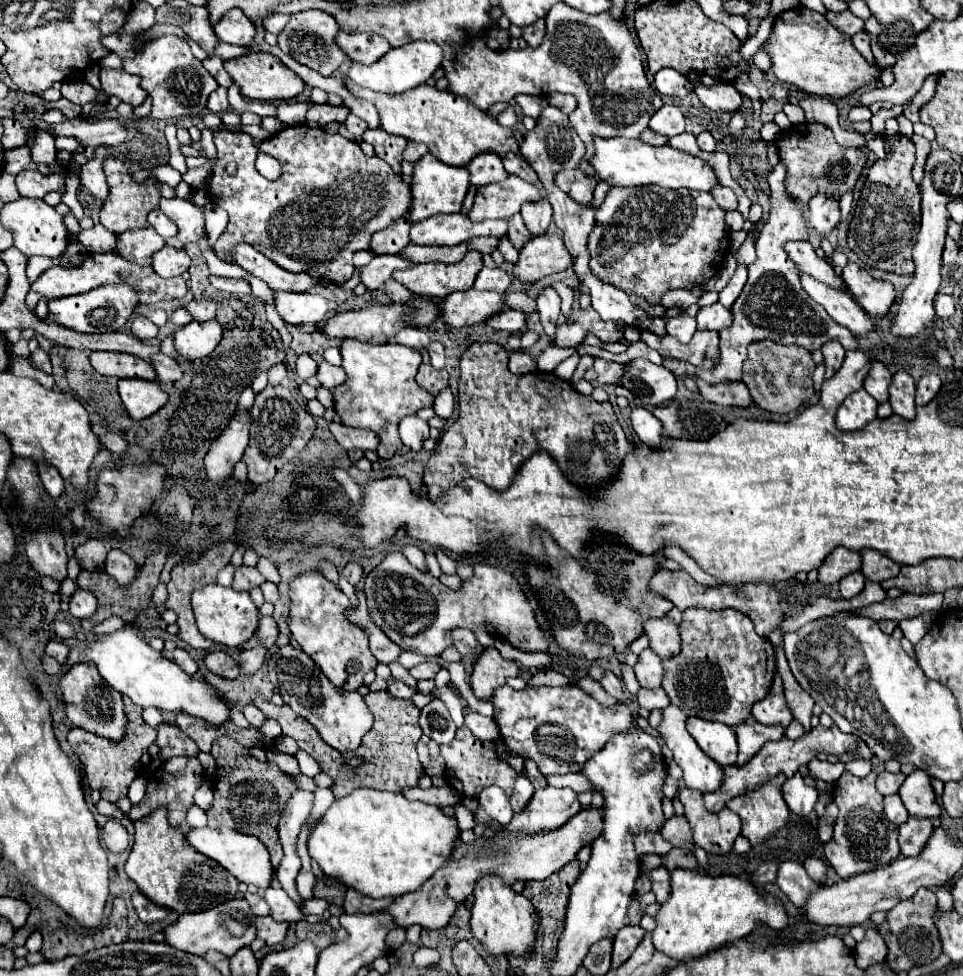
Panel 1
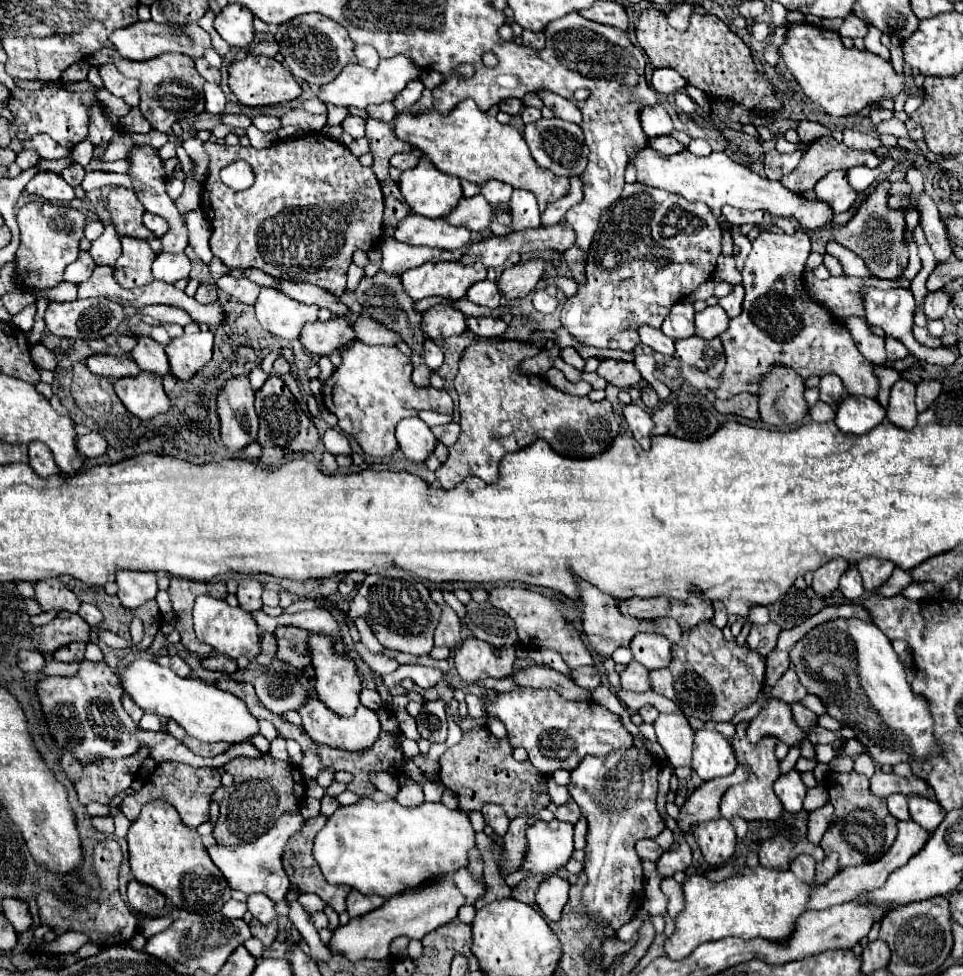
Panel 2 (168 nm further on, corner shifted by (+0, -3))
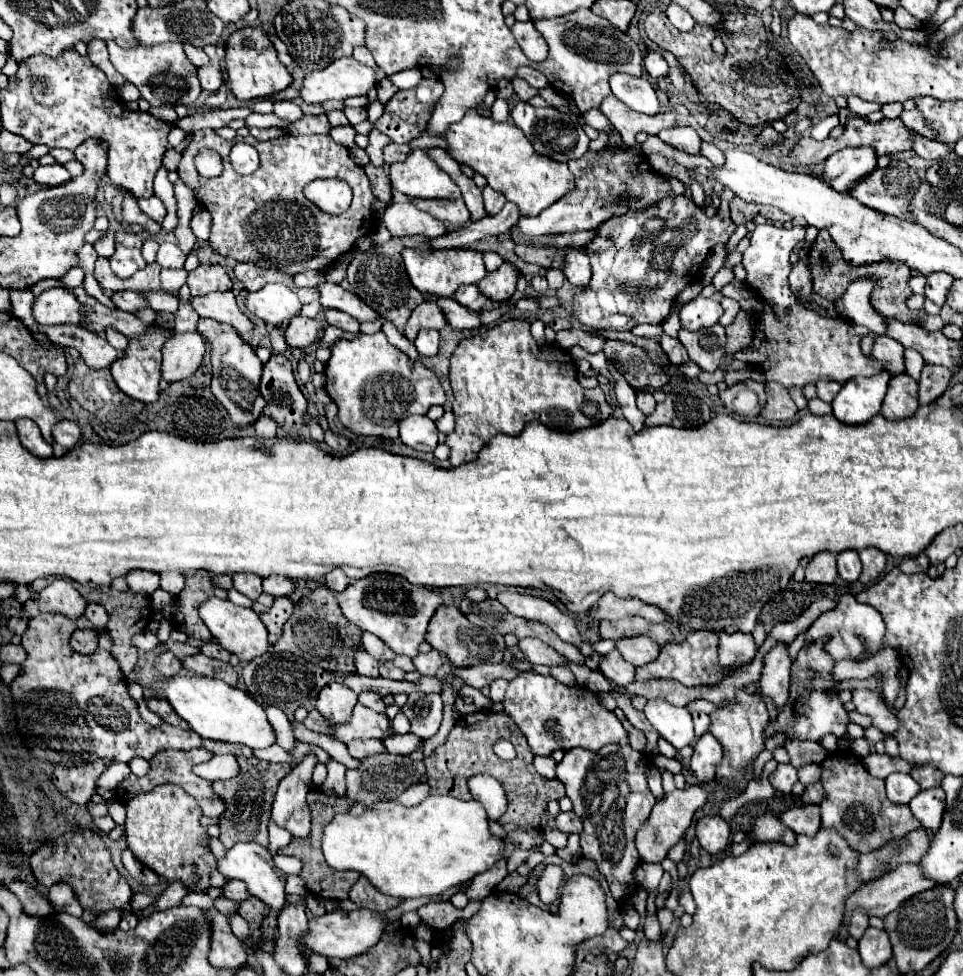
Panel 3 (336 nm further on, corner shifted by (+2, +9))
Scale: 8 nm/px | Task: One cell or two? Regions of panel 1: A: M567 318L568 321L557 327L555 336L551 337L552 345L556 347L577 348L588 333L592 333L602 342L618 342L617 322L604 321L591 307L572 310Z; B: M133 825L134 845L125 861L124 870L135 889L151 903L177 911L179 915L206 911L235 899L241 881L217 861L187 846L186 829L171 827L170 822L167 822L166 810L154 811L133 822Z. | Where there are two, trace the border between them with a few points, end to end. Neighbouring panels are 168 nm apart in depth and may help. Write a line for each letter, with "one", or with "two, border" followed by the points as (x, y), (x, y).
A: one
B: one

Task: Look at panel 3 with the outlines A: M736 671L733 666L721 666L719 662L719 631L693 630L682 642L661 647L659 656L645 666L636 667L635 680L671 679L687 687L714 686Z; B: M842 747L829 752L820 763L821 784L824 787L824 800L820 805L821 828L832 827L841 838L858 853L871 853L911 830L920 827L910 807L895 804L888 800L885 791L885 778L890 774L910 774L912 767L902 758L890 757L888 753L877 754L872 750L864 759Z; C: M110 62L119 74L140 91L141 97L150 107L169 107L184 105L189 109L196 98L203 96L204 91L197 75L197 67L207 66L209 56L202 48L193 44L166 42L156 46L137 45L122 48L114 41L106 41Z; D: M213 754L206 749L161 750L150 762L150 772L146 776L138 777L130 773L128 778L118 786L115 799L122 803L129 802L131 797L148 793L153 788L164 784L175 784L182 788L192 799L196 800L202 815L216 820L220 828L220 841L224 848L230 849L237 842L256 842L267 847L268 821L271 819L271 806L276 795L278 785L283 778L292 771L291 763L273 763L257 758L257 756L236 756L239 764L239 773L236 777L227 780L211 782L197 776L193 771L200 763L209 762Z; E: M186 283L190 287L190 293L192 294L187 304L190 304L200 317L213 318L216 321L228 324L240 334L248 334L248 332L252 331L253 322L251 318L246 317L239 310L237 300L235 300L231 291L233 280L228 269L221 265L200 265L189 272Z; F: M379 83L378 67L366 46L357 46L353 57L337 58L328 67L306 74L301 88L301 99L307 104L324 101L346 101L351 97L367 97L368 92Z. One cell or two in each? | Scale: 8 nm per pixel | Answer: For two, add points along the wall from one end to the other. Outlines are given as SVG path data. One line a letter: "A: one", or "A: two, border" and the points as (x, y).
A: one
B: two, border (863, 759), (864, 768), (874, 777), (880, 777), (884, 780)
C: two, border (183, 44), (185, 56), (197, 66)
D: two, border (211, 783), (212, 791), (222, 801), (224, 807), (217, 821)
E: two, border (230, 290), (214, 290), (202, 295), (192, 295)
F: two, border (353, 56), (365, 65), (370, 65), (377, 69)

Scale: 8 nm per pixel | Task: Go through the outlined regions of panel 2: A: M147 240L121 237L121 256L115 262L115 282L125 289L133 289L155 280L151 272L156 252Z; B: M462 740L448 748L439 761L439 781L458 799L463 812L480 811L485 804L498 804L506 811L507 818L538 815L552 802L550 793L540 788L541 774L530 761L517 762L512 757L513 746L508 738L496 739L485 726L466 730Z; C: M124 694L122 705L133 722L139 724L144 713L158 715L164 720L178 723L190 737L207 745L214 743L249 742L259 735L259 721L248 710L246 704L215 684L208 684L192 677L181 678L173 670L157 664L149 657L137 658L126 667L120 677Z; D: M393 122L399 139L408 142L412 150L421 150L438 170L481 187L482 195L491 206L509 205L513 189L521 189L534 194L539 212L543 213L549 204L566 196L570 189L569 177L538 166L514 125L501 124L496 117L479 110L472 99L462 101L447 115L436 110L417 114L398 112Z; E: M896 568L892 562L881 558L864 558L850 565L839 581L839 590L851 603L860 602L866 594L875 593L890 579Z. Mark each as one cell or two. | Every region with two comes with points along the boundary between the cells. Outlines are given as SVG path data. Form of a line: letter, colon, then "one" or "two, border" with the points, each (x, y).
A: one
B: one
C: two, border (124, 693), (126, 692), (144, 712)
D: two, border (480, 186), (489, 180), (498, 180), (513, 188)
E: two, border (854, 565), (857, 567), (862, 580), (863, 590), (866, 593)

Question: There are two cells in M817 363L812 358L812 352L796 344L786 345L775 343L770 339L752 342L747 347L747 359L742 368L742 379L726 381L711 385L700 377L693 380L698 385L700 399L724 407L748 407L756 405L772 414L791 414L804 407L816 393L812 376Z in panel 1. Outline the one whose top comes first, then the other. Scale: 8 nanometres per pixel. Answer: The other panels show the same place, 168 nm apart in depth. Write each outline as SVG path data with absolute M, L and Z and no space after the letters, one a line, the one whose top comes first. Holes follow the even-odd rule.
M770 339L752 342L747 347L747 359L742 368L742 379L750 392L753 404L772 414L791 414L804 407L816 393L812 376L817 363L812 352L796 344L775 343Z
M694 376L693 380L698 385L700 399L706 400L706 402L715 402L717 406L724 407L742 406L746 408L754 405L748 388L741 380L726 381L714 385L705 383L697 376Z

